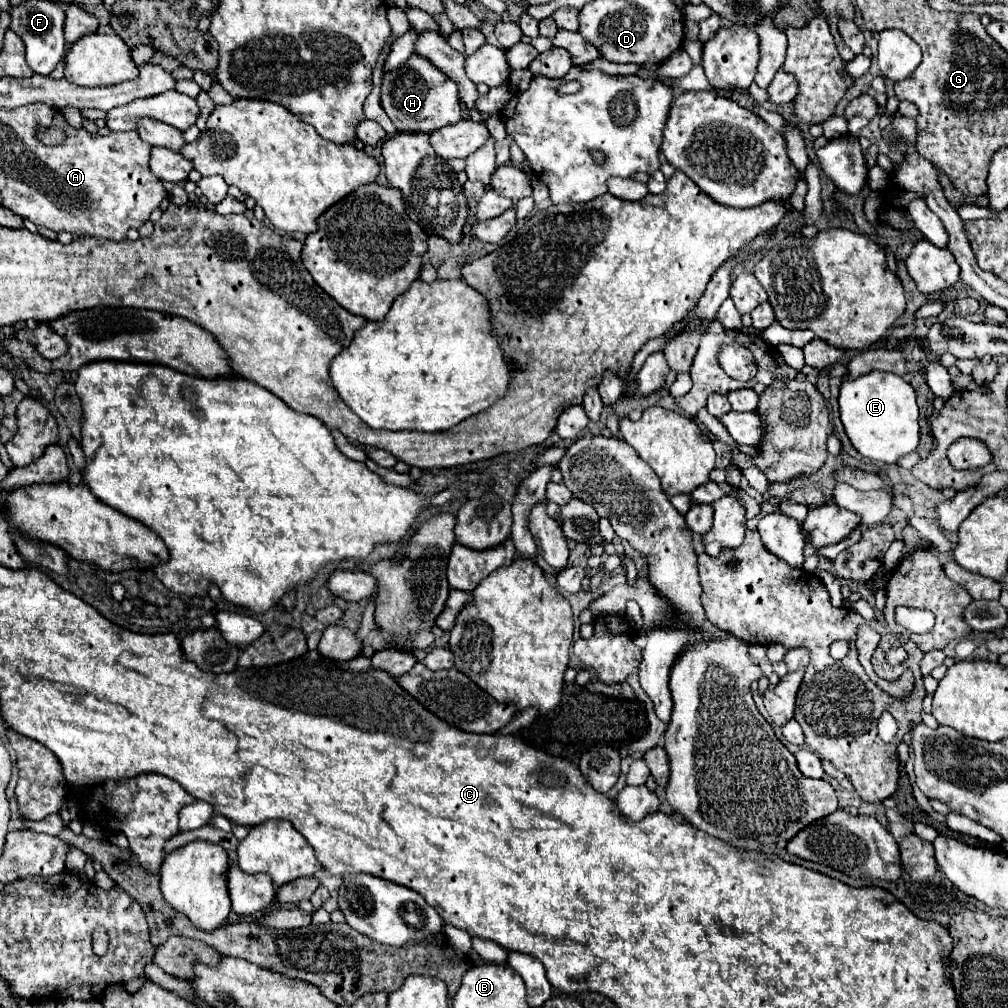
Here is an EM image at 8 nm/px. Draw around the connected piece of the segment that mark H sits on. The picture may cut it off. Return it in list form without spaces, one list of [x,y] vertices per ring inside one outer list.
[[[412,54],[406,64],[398,70],[386,72],[382,78],[382,108],[402,132],[434,132],[444,124],[454,124],[462,118],[460,112],[460,94],[456,84],[442,74],[438,68],[432,68],[428,60]]]

